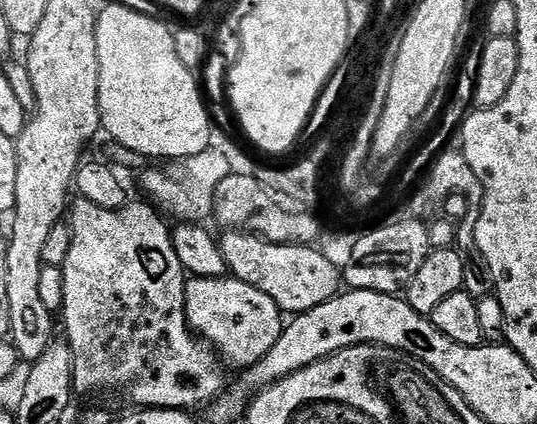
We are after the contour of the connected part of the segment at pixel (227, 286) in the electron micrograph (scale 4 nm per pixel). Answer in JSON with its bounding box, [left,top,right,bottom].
[184,276,284,372]

